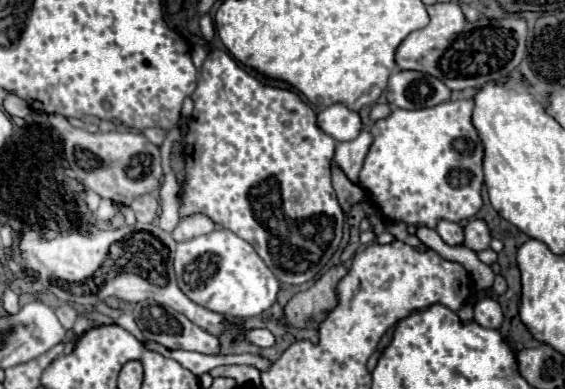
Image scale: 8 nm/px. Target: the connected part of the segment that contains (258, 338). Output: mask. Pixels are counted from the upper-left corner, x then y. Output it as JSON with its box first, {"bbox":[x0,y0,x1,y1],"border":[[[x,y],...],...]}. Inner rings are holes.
{"bbox":[246,329,274,347],"border":[[[268,329],[246,331],[246,339],[252,341],[254,345],[258,345],[258,347],[270,347],[270,345],[274,345],[274,335]]]}

